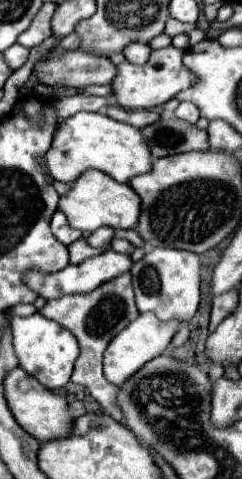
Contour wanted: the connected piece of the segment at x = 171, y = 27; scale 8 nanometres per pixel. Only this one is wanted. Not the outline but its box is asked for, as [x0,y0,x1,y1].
[164,18,196,36]

